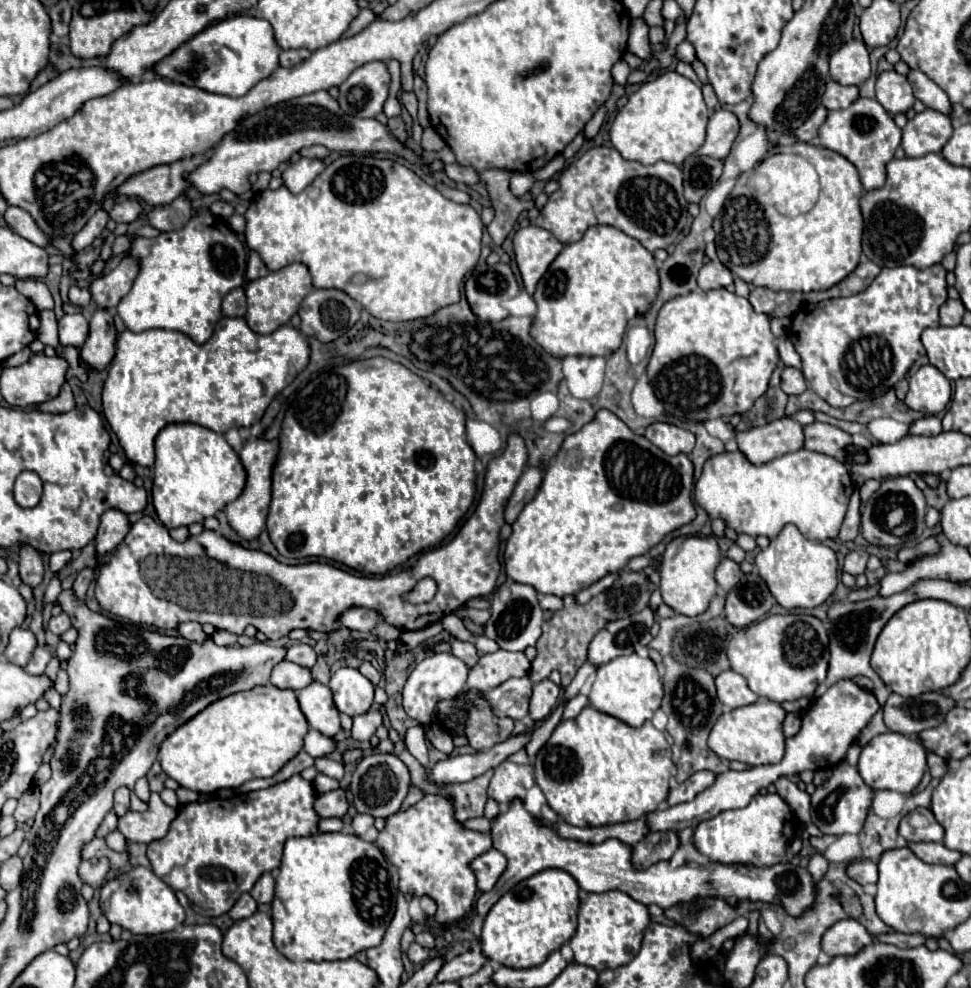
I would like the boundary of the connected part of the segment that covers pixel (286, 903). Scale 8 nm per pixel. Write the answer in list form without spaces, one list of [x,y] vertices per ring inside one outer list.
[[[332,832],[332,834],[314,834],[314,836],[306,836],[306,838],[290,838],[286,840],[284,846],[284,856],[282,856],[282,866],[280,872],[276,876],[276,894],[274,894],[274,902],[272,902],[272,920],[274,920],[274,944],[276,948],[292,962],[298,960],[314,960],[314,962],[322,962],[322,960],[346,960],[352,958],[354,954],[358,954],[360,950],[368,950],[372,946],[378,946],[384,938],[384,932],[392,920],[394,908],[396,908],[396,898],[398,898],[398,886],[392,880],[390,874],[390,864],[386,862],[384,854],[380,852],[380,848],[374,842],[366,842],[354,834],[342,834],[342,832]]]

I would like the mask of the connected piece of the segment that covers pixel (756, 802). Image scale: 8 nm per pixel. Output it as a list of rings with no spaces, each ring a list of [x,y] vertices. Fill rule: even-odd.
[[[758,794],[746,808],[724,810],[718,816],[698,824],[694,832],[694,846],[700,854],[722,864],[748,864],[748,866],[774,866],[782,862],[786,846],[796,830],[796,816],[778,794]]]

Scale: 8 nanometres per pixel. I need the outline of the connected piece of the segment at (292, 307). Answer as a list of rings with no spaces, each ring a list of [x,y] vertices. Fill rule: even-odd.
[[[288,264],[286,268],[278,272],[270,272],[264,278],[258,278],[256,282],[248,282],[246,288],[246,322],[256,334],[272,334],[276,328],[286,326],[290,318],[298,312],[300,302],[314,290],[310,272],[304,264]]]

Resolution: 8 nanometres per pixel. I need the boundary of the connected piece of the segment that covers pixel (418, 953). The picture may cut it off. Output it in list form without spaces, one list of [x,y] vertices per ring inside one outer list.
[[[416,942],[408,948],[408,952],[406,952],[406,954],[408,954],[408,958],[410,958],[410,962],[412,962],[412,964],[420,964],[420,962],[424,962],[424,960],[428,958],[428,950],[426,950],[426,948],[422,948],[422,946],[420,946],[420,944],[416,944]]]

